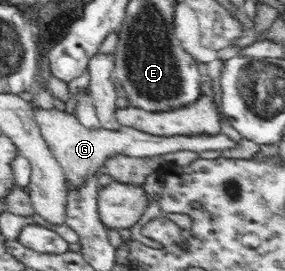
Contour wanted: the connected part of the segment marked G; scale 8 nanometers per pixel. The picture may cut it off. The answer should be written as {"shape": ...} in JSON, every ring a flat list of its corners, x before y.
{"shape":[[32,108,35,121,39,125,43,138,47,141,53,156,66,174,66,180,70,189,79,188,85,184,87,178,97,174,99,168,104,168,105,160,121,154,133,158,143,158,177,152,177,150,191,150,191,152,203,152,203,150,229,150,236,147,236,142,222,132,219,134,197,134,159,136,137,130,127,125,121,125,119,129,107,130,103,127,89,129,73,116,65,111,42,110]]}

